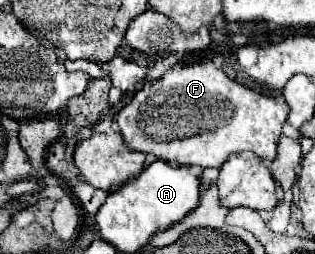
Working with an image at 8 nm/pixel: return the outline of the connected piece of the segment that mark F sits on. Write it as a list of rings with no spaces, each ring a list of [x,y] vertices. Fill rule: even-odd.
[[[200,62],[178,70],[168,70],[162,80],[154,84],[144,84],[140,92],[132,98],[128,106],[118,112],[118,126],[124,142],[138,152],[150,152],[156,158],[178,164],[178,166],[200,166],[200,168],[220,168],[230,154],[250,150],[262,160],[276,158],[278,138],[288,116],[288,104],[274,100],[270,96],[258,94],[234,80],[230,80],[212,62]]]

